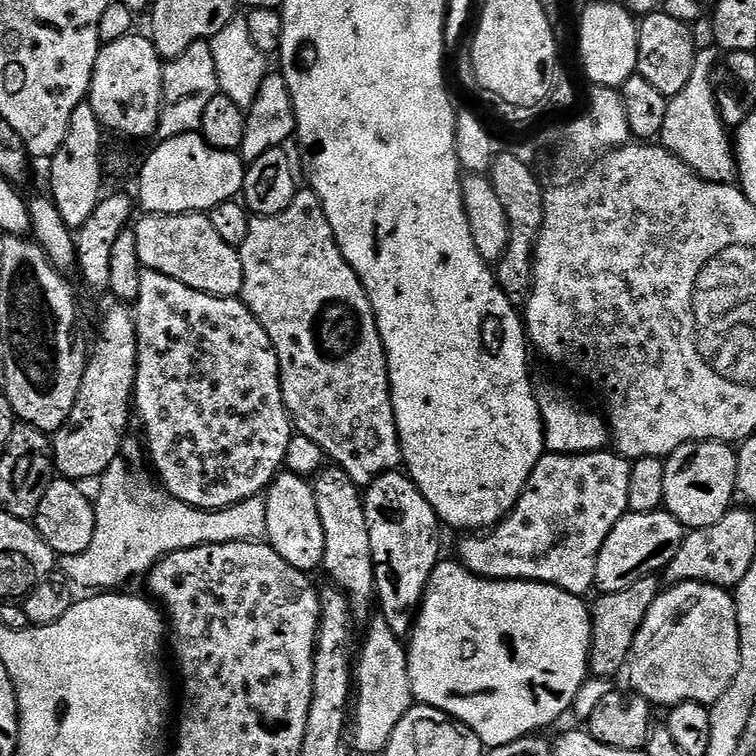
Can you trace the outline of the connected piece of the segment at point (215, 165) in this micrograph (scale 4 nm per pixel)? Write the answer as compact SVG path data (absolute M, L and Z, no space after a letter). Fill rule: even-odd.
M198 132L163 140L157 145L156 150L145 157L138 177L138 204L147 215L204 214L243 191L247 165L239 153L210 146Z

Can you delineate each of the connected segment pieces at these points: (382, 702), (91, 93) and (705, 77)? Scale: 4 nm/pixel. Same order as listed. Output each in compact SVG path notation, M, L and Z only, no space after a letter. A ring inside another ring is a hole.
M379 614L373 615L367 628L364 645L361 648L359 645L358 659L354 664L354 719L350 724L350 744L360 752L383 753L390 742L390 734L394 734L394 726L398 726L398 722L402 722L404 715L414 706L408 673L408 650L405 641L396 636L390 626L386 626Z
M133 34L131 36L127 36L126 38L118 38L118 42L110 42L109 44L103 45L103 47L101 47L98 58L94 62L94 74L92 75L92 85L88 91L87 103L94 106L94 114L98 114L100 123L105 129L111 130L111 128L113 128L113 130L116 131L113 133L119 134L124 138L132 138L128 136L148 136L150 134L152 136L153 133L157 131L160 122L160 113L166 107L163 88L164 65L165 61L161 60L160 55L158 54L158 50L154 45L152 45L152 41L147 35L139 36L139 34Z
M715 46L701 47L697 51L690 82L686 82L682 94L673 96L668 101L666 126L662 126L658 140L703 180L715 184L731 184L738 176L734 140L729 129L720 120L720 111L716 105L717 89L712 88L712 71L716 68L716 59L721 59L721 56L720 49Z

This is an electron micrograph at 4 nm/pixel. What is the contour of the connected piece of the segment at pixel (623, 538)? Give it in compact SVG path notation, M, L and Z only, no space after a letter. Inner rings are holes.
M667 510L638 514L629 512L610 530L610 538L602 546L598 554L598 570L596 571L596 588L601 593L626 590L626 586L634 586L647 576L663 573L668 563L678 554L686 535L684 525Z

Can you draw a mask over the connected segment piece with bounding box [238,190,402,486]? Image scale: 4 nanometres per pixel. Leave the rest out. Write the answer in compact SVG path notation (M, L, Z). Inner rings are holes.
M311 190L297 191L294 202L282 214L277 216L252 216L250 231L246 233L246 242L238 249L242 270L244 271L244 285L239 294L245 306L258 318L262 330L270 334L270 342L278 354L280 363L280 385L282 386L282 398L292 418L295 431L301 436L310 438L310 442L318 442L318 446L324 451L325 457L333 465L339 466L354 478L354 482L361 486L367 486L383 472L394 472L401 467L400 435L396 429L396 419L392 409L392 387L388 381L388 355L384 353L384 343L378 330L376 315L372 309L370 298L352 267L346 262L338 242L334 238L334 230L330 230L330 222L326 218L326 210L318 198L318 194Z

